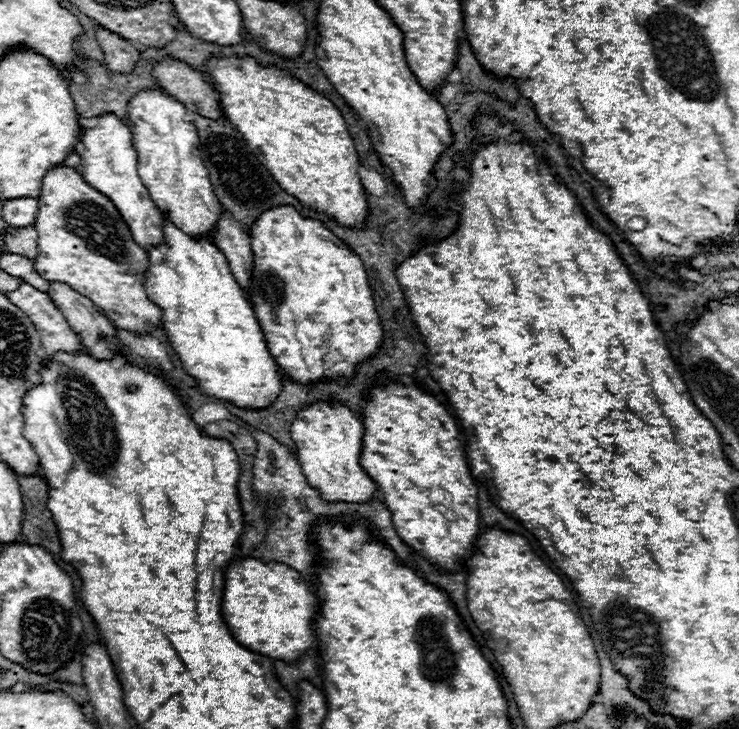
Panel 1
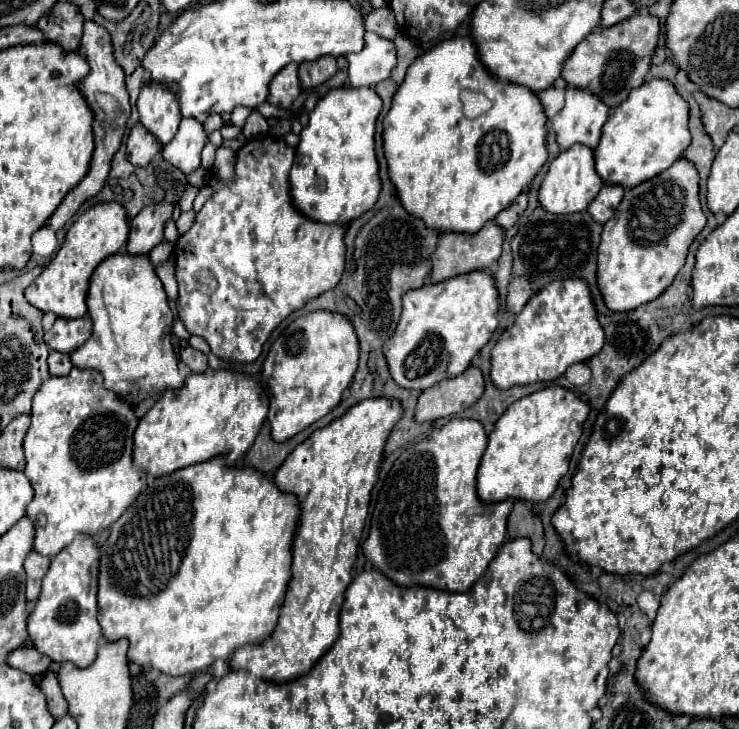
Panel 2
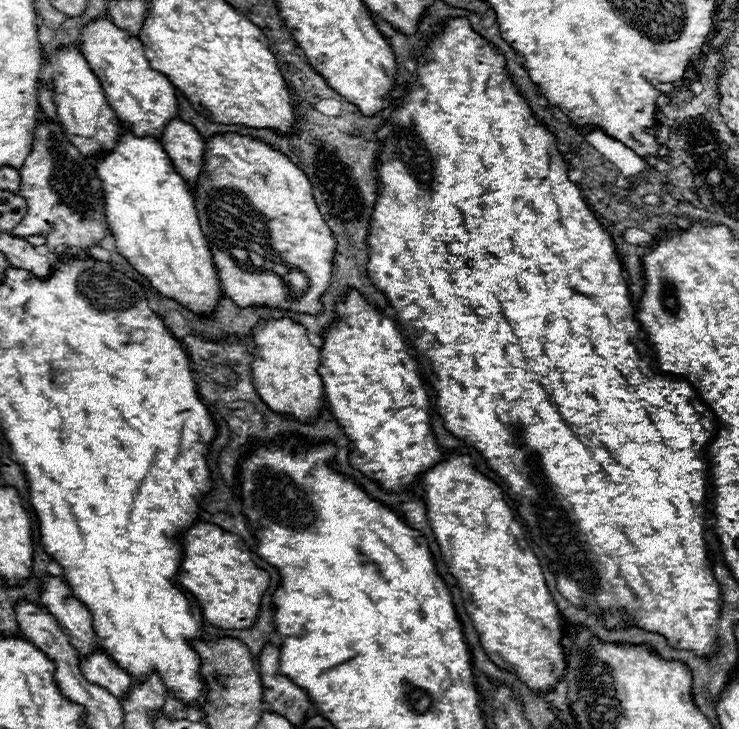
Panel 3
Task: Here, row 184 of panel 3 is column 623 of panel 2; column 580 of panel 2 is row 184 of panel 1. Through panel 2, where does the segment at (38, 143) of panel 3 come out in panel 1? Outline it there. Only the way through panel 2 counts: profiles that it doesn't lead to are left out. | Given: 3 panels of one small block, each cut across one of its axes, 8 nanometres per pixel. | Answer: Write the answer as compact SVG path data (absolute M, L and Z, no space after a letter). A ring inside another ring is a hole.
M54 166L42 178L42 190L38 196L38 212L36 212L36 230L38 230L38 256L36 256L36 272L44 280L62 280L70 284L78 294L90 298L108 318L124 330L134 330L138 334L146 334L146 322L154 326L162 326L160 308L152 304L146 296L144 288L144 270L148 266L148 256L142 246L138 246L118 214L116 206L100 194L96 188L84 182L84 178L70 166Z

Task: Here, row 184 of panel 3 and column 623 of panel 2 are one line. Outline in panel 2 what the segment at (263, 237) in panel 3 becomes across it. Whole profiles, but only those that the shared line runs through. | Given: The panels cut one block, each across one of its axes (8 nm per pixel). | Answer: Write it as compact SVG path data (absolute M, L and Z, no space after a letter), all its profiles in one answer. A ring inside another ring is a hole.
M686 158L656 178L626 190L616 214L604 224L598 244L596 282L612 312L630 312L658 298L686 262L688 246L706 226L698 198L698 170Z

